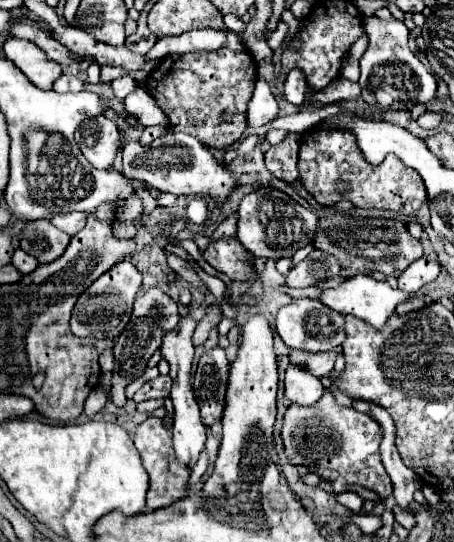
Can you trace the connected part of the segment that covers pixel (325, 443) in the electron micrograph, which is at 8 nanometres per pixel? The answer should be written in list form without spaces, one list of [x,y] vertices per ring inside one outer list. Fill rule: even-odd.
[[[324,392],[314,406],[290,404],[284,414],[282,442],[284,442],[288,462],[294,466],[306,466],[310,472],[330,482],[334,494],[348,492],[350,486],[358,484],[362,488],[374,490],[382,500],[392,495],[393,483],[388,478],[380,460],[380,440],[382,440],[382,426],[374,418],[370,418],[368,414],[356,412],[354,408],[336,404],[330,392]],[[336,442],[340,442],[340,448],[336,446]],[[332,456],[334,458],[340,456],[340,460],[330,464]]]

